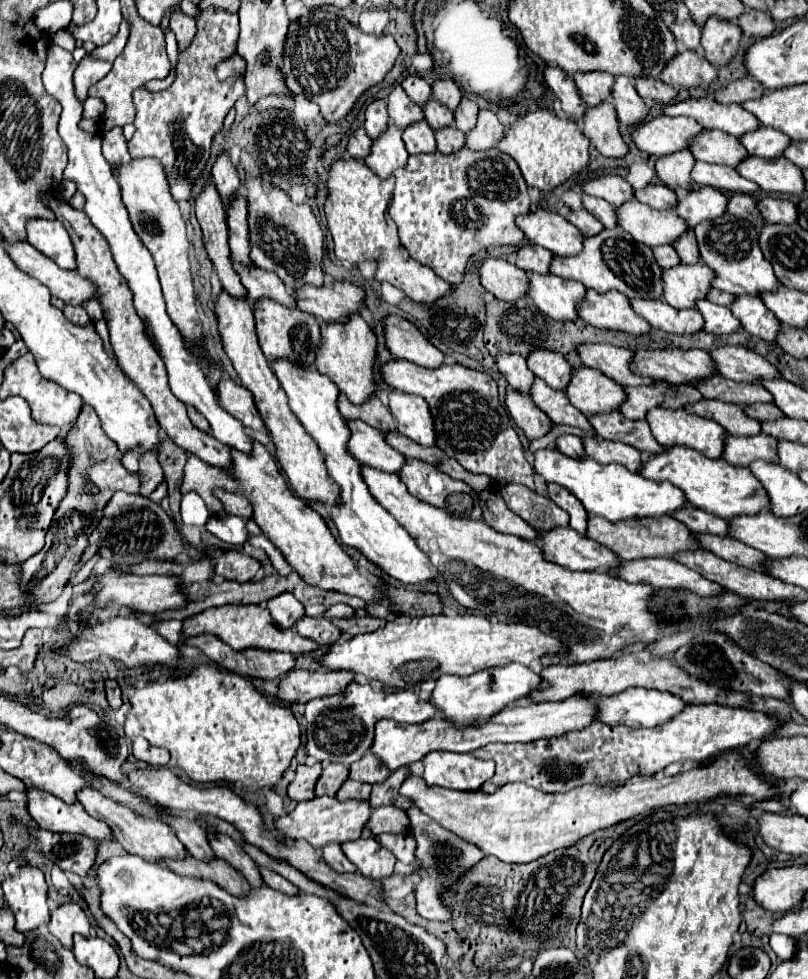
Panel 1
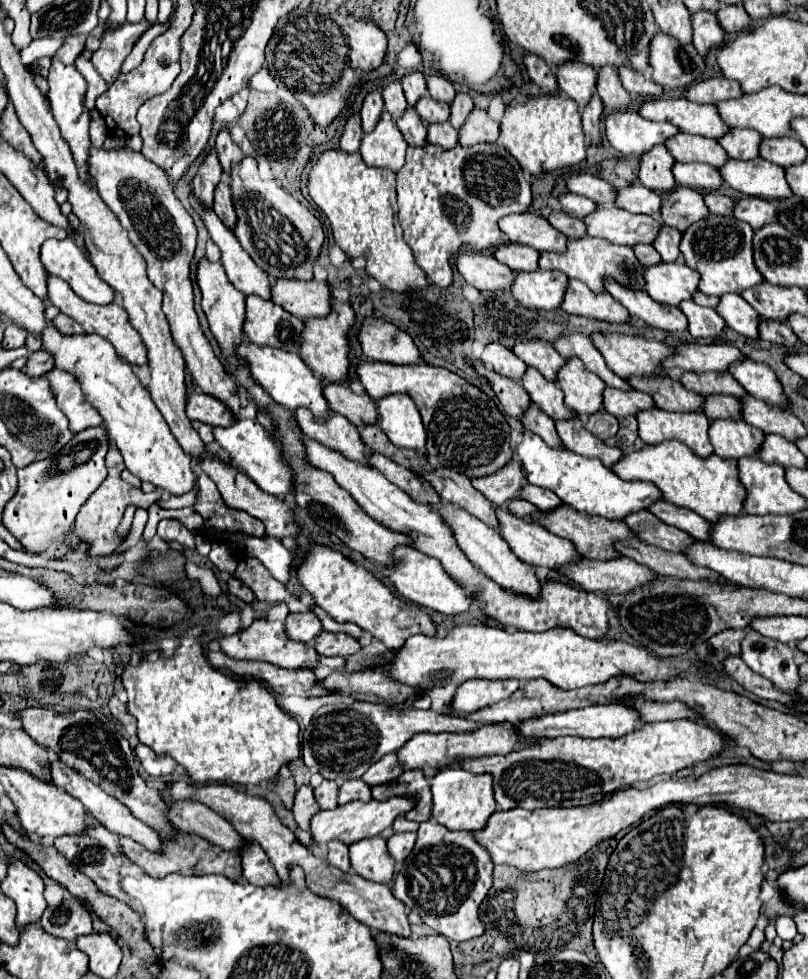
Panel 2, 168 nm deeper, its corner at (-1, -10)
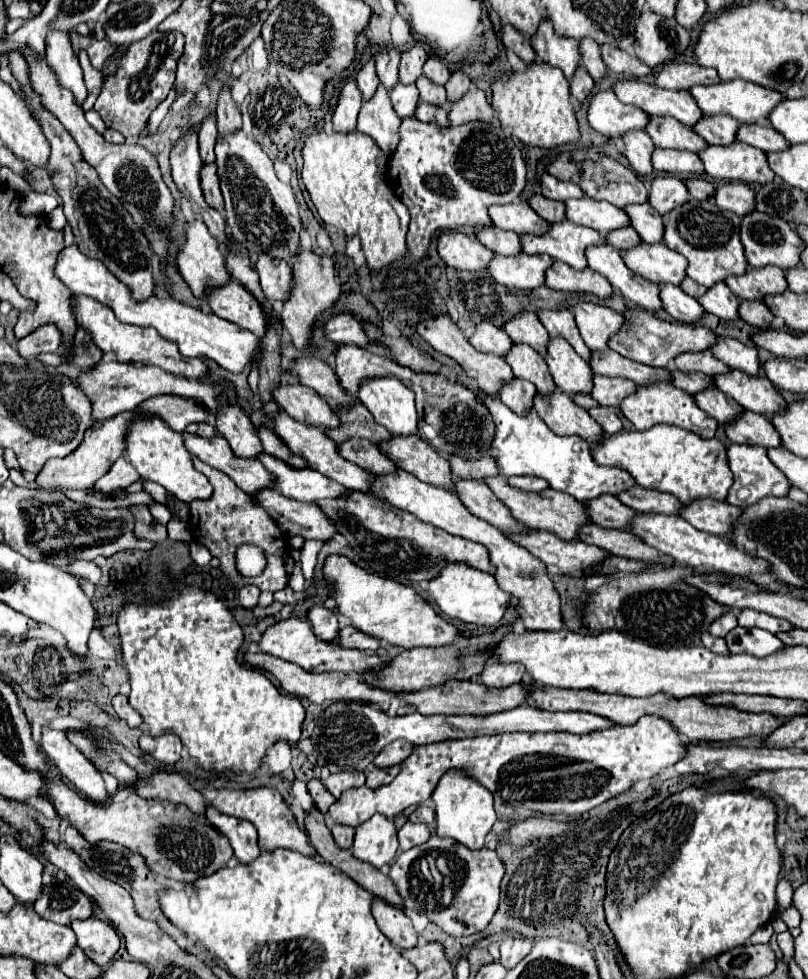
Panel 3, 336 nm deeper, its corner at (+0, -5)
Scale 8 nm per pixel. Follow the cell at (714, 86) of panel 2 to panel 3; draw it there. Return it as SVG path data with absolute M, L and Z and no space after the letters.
M671 62L665 64L657 78L655 84L659 88L671 88L671 90L689 90L695 84L717 84L719 76L713 68L703 68L699 64L689 64L689 62Z

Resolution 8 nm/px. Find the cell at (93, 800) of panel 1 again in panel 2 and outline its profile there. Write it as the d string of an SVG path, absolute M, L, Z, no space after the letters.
M52 757L52 783L56 783L56 787L64 785L64 791L66 791L68 795L72 795L74 799L80 799L80 803L84 803L86 811L88 811L100 825L104 825L108 831L112 831L112 833L116 833L116 835L120 835L120 837L130 837L130 839L134 839L136 843L144 845L144 847L146 847L148 851L152 851L152 853L160 853L160 851L162 851L162 839L156 835L154 829L150 829L146 823L142 823L140 819L136 819L136 817L128 811L128 807L122 805L118 799L112 799L112 797L106 795L98 785L94 785L92 781L84 779L82 775L78 775L74 769L66 767L58 757Z

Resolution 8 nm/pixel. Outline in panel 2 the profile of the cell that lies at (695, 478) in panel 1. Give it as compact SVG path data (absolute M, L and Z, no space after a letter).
M664 441L660 445L646 445L640 451L624 455L612 471L626 481L650 481L662 491L662 499L690 509L710 523L724 515L740 515L744 505L744 485L738 479L738 463L734 459L720 459L710 455L702 459L680 441Z

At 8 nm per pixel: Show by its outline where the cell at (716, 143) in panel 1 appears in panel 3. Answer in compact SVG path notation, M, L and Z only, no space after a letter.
M653 116L651 122L647 122L645 132L651 136L651 140L657 148L699 152L707 146L707 142L701 136L697 136L691 128L683 126L681 122L675 122L675 118L667 118L667 116Z

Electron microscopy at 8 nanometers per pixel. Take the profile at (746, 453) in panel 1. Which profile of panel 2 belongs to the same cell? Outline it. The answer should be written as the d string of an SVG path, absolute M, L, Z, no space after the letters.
M716 419L710 425L710 441L714 453L722 459L740 459L756 455L764 443L764 433L744 421Z

